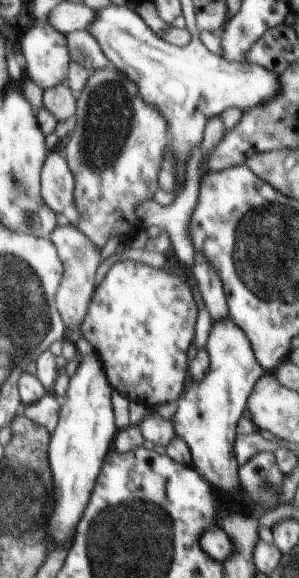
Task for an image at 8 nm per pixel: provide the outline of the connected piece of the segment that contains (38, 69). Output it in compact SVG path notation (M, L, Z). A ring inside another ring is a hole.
M36 19L34 25L23 33L19 47L27 61L27 77L40 89L53 89L57 85L68 85L67 76L70 73L70 39L65 37L52 25L43 25Z

